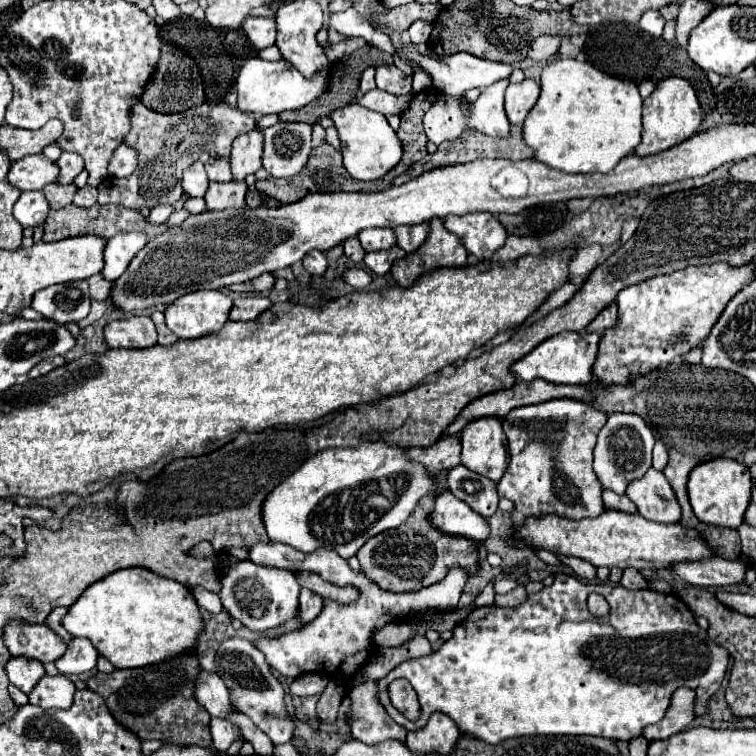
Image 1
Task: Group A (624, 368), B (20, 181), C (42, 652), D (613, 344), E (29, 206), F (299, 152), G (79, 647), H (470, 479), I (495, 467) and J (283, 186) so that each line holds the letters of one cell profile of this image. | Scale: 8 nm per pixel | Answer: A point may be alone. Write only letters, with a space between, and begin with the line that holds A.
A D
B
C
E
F
G
H
I
J

